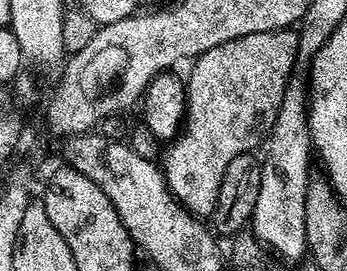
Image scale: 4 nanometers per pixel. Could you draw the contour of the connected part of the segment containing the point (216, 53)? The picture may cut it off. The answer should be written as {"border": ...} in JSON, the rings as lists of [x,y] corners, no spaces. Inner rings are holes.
{"border":[[[295,28],[274,29],[230,39],[230,43],[210,47],[210,51],[195,58],[196,66],[186,77],[186,124],[162,153],[162,172],[168,189],[185,209],[197,215],[215,214],[218,189],[226,167],[230,167],[230,159],[253,152],[255,145],[271,134],[274,119],[282,107],[282,95],[297,68],[299,46],[300,34]]]}

